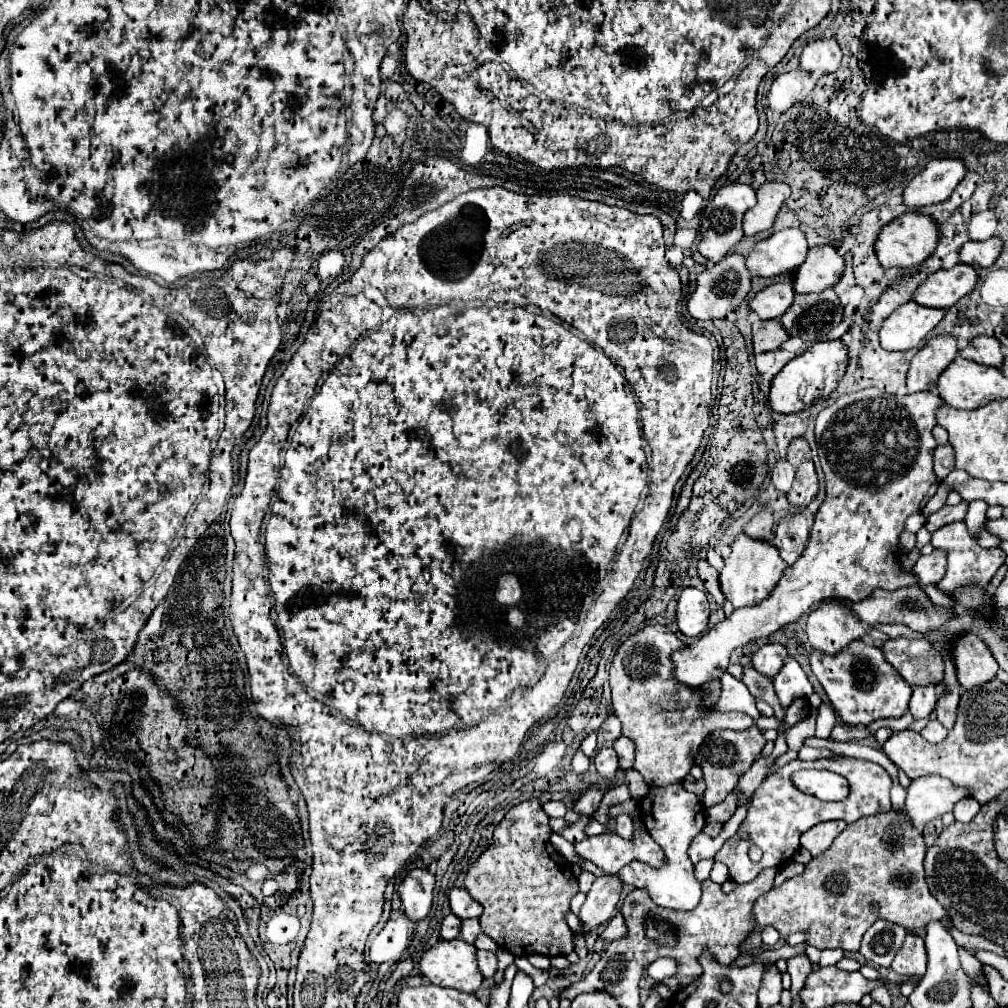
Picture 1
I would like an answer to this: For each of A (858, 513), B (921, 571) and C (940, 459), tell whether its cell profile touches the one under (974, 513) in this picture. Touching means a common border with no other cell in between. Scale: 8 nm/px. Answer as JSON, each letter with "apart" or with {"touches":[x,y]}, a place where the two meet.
{"A":"apart","B":"apart","C":"apart"}

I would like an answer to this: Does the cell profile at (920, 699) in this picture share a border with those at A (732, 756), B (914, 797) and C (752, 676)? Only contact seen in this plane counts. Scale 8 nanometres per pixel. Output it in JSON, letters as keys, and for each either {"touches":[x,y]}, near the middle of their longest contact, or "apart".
{"A":"apart","B":"apart","C":"apart"}

